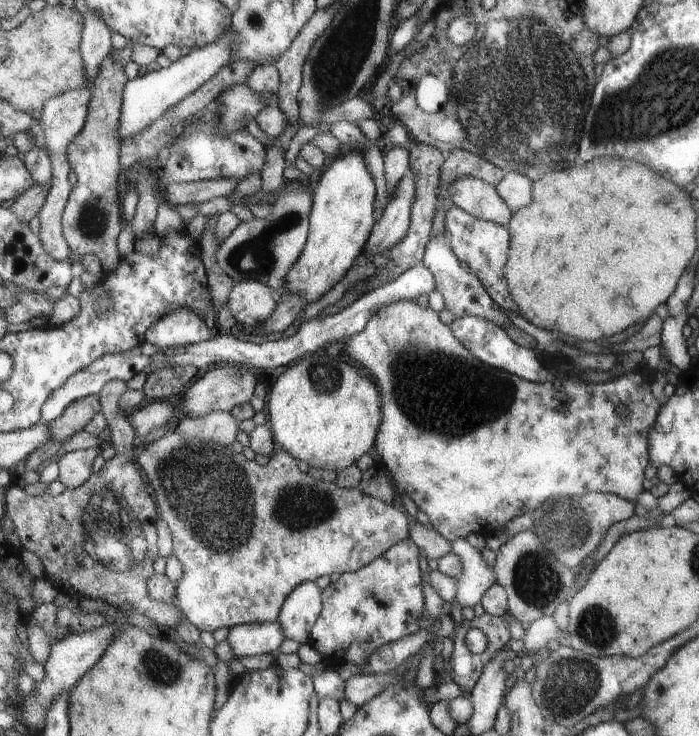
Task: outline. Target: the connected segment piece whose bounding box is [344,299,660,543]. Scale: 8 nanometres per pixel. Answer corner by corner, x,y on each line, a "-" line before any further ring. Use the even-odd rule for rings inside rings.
399,300
390,303
389,305
382,305
378,307
373,315
370,316
370,320
365,324
365,327
357,333
351,334
344,341
345,343
345,352
349,355
354,362
358,362
358,364
362,364
368,372
370,372
370,376
372,380
377,381
377,385
382,392
382,432
377,435
375,447
377,448
377,452
381,457
380,460
383,461
385,468
390,472
391,478
394,483
397,485
397,489
404,495
408,495
416,504
419,510
424,511
427,516
430,518
430,525
436,529
436,532
439,532
444,538
447,538
451,543
454,539
460,537
466,537
470,533
477,533
480,535
488,536
492,533
500,533
501,530
506,526
510,520
512,520
515,516
522,516
522,514
526,514
526,512
532,513
533,510
541,503
546,500
552,501
554,498
565,497
565,496
576,496
583,495
591,492
599,492
599,493
610,493
623,499
629,500
630,502
635,503
636,498
640,496
640,492
644,490
642,488
642,482
644,482
644,468
648,466
648,455
649,455
649,432
657,419
658,408
660,408
660,404
656,402
656,398
654,398
654,394
652,394
652,382
650,382
650,378
655,376
655,373
658,372
657,369
653,369
650,366
645,366
640,369
636,369
636,371
630,372
625,376
620,378
611,378
611,380
605,383
586,383
584,381
574,382
574,381
565,381
559,378
555,378
551,380
549,383
533,383
527,380
524,380
522,377
516,376
514,373
506,372
504,369
494,368
492,365
487,365
485,362
482,362
480,359
476,358
471,352
461,343
461,340
458,340
455,336
454,332
452,332
451,328
448,328
446,324
442,324
440,322
440,318
438,318
438,314
436,311
427,308
420,308
416,301
409,300
-
619,404
624,404
624,406
628,407
630,410
630,414
626,416
626,418
620,418
618,414
616,414
616,407

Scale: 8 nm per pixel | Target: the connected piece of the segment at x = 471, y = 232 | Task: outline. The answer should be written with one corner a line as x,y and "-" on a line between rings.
456,207
445,215
444,233
449,237
450,246
458,260
465,262
473,273
483,282
489,295
506,312
518,312
516,304
508,290
508,281
505,275
505,264
509,257
511,234
506,225
476,218
463,208

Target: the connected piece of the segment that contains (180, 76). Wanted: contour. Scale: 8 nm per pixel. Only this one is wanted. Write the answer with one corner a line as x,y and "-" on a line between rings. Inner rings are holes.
226,32
216,43
191,51
173,61
168,68
155,67
143,76
129,79
129,82
125,84
125,104
121,107
121,120
118,123
117,138
120,142
143,131
160,118
168,108
198,90
222,66
228,64
233,53
232,47
233,33

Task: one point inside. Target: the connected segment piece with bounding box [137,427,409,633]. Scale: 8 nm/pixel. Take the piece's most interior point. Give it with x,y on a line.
247,535

